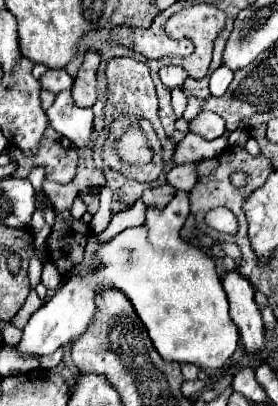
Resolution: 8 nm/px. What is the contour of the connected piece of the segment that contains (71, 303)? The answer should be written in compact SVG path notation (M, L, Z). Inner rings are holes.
M178 192L172 198L172 202L164 208L148 206L146 222L142 226L128 228L128 230L120 232L118 236L114 236L112 240L108 240L104 246L100 246L94 254L94 260L88 266L84 266L82 270L78 270L76 274L68 276L64 286L60 286L54 292L54 296L32 314L32 318L28 320L28 324L24 328L22 340L18 344L20 354L46 356L46 354L56 352L60 346L66 346L66 344L74 342L76 338L80 338L94 322L94 316L96 316L94 296L102 290L116 288L122 294L126 294L126 298L132 302L138 318L142 320L142 324L148 330L150 340L154 342L154 348L160 352L160 356L164 360L174 360L180 364L190 362L190 364L196 364L200 368L210 368L210 370L222 368L224 362L238 348L238 330L228 314L228 298L222 288L220 274L216 270L216 260L212 256L208 256L206 252L202 252L198 246L182 240L182 236L180 236L180 230L188 218L188 214L190 214L188 194Z

